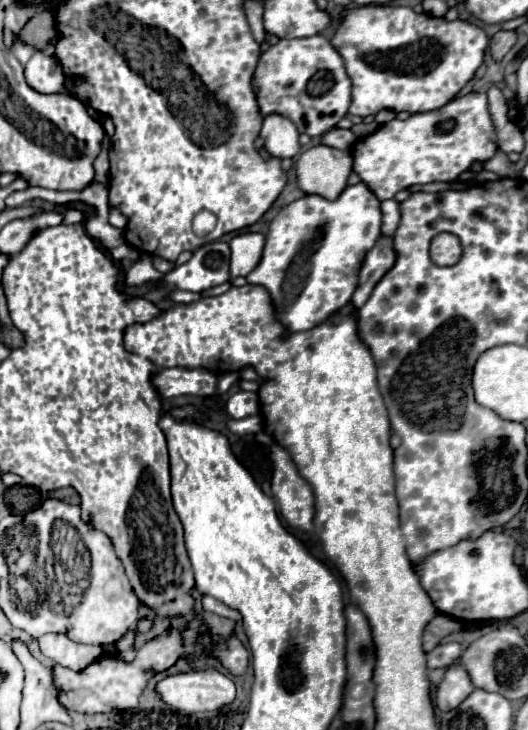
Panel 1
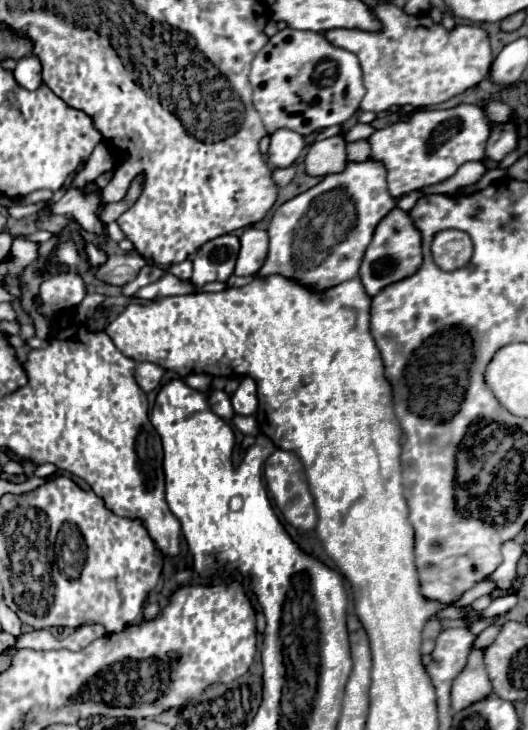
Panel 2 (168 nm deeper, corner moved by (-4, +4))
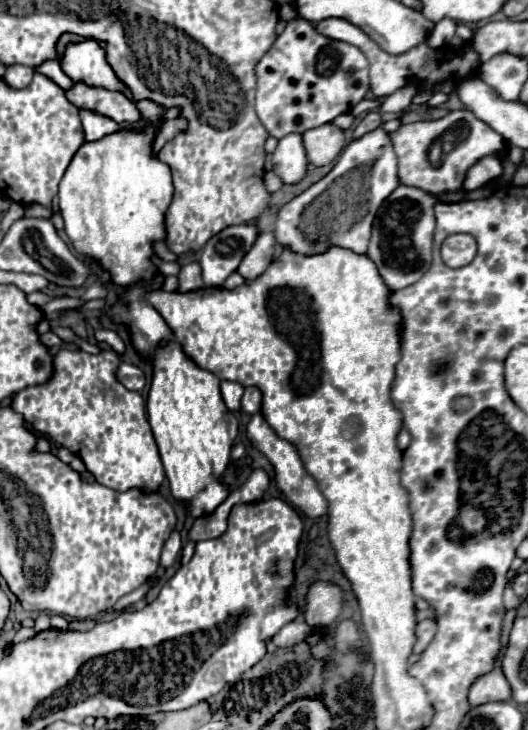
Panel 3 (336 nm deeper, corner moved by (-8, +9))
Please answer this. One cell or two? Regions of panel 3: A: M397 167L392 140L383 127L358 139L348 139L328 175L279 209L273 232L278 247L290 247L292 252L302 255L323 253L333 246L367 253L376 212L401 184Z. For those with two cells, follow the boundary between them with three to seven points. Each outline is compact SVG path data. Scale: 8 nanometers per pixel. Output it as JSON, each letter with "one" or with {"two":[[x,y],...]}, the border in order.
{"A":"one"}

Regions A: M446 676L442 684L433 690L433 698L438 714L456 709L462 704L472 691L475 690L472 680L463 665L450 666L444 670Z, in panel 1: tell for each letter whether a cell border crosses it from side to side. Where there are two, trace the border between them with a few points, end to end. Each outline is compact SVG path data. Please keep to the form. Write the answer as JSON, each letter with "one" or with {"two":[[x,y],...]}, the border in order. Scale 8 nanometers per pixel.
{"A":"one"}

